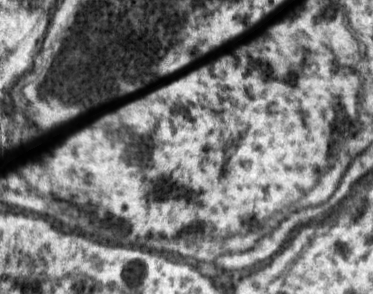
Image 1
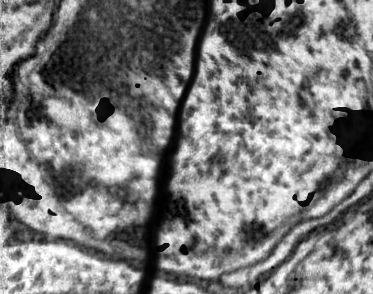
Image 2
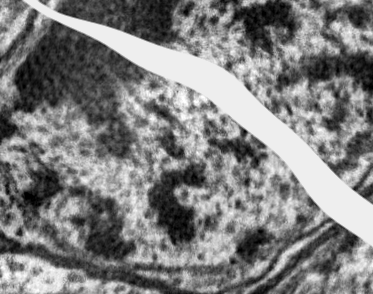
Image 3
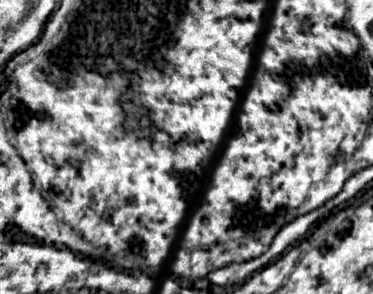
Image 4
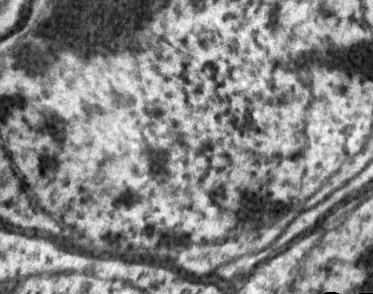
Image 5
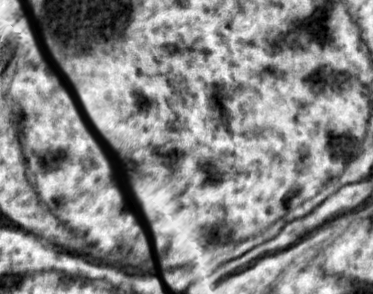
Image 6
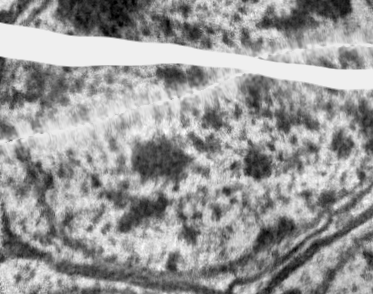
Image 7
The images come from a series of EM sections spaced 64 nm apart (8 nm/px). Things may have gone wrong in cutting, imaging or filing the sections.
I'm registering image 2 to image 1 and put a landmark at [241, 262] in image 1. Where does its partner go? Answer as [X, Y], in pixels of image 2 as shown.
[245, 274]

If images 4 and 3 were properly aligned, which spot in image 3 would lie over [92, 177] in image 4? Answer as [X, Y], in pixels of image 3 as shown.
[67, 182]

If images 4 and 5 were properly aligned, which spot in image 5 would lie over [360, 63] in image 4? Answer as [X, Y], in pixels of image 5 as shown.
[367, 55]

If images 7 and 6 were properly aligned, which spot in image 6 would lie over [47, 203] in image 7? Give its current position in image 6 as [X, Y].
[37, 186]

